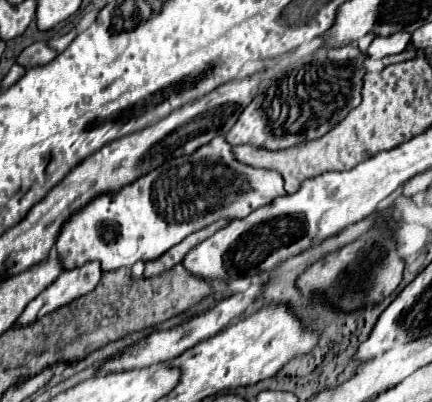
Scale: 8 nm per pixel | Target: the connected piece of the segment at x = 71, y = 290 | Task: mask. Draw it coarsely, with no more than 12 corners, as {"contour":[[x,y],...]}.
{"contour":[[100,263],[62,271],[16,323],[34,323],[94,291]]}

